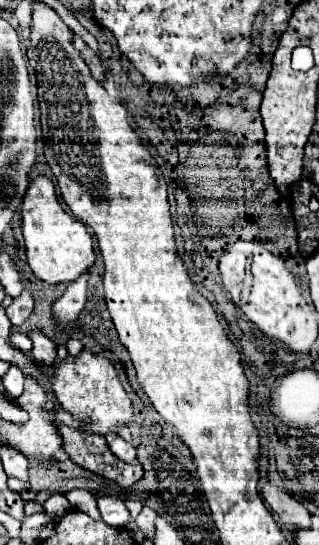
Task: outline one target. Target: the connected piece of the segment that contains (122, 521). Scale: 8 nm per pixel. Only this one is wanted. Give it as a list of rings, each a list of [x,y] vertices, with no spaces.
[[[103,493],[97,497],[97,505],[99,505],[99,511],[101,511],[101,519],[107,523],[107,525],[113,525],[113,527],[123,527],[131,521],[131,513],[125,505],[125,501],[117,495],[111,495],[111,493]]]

